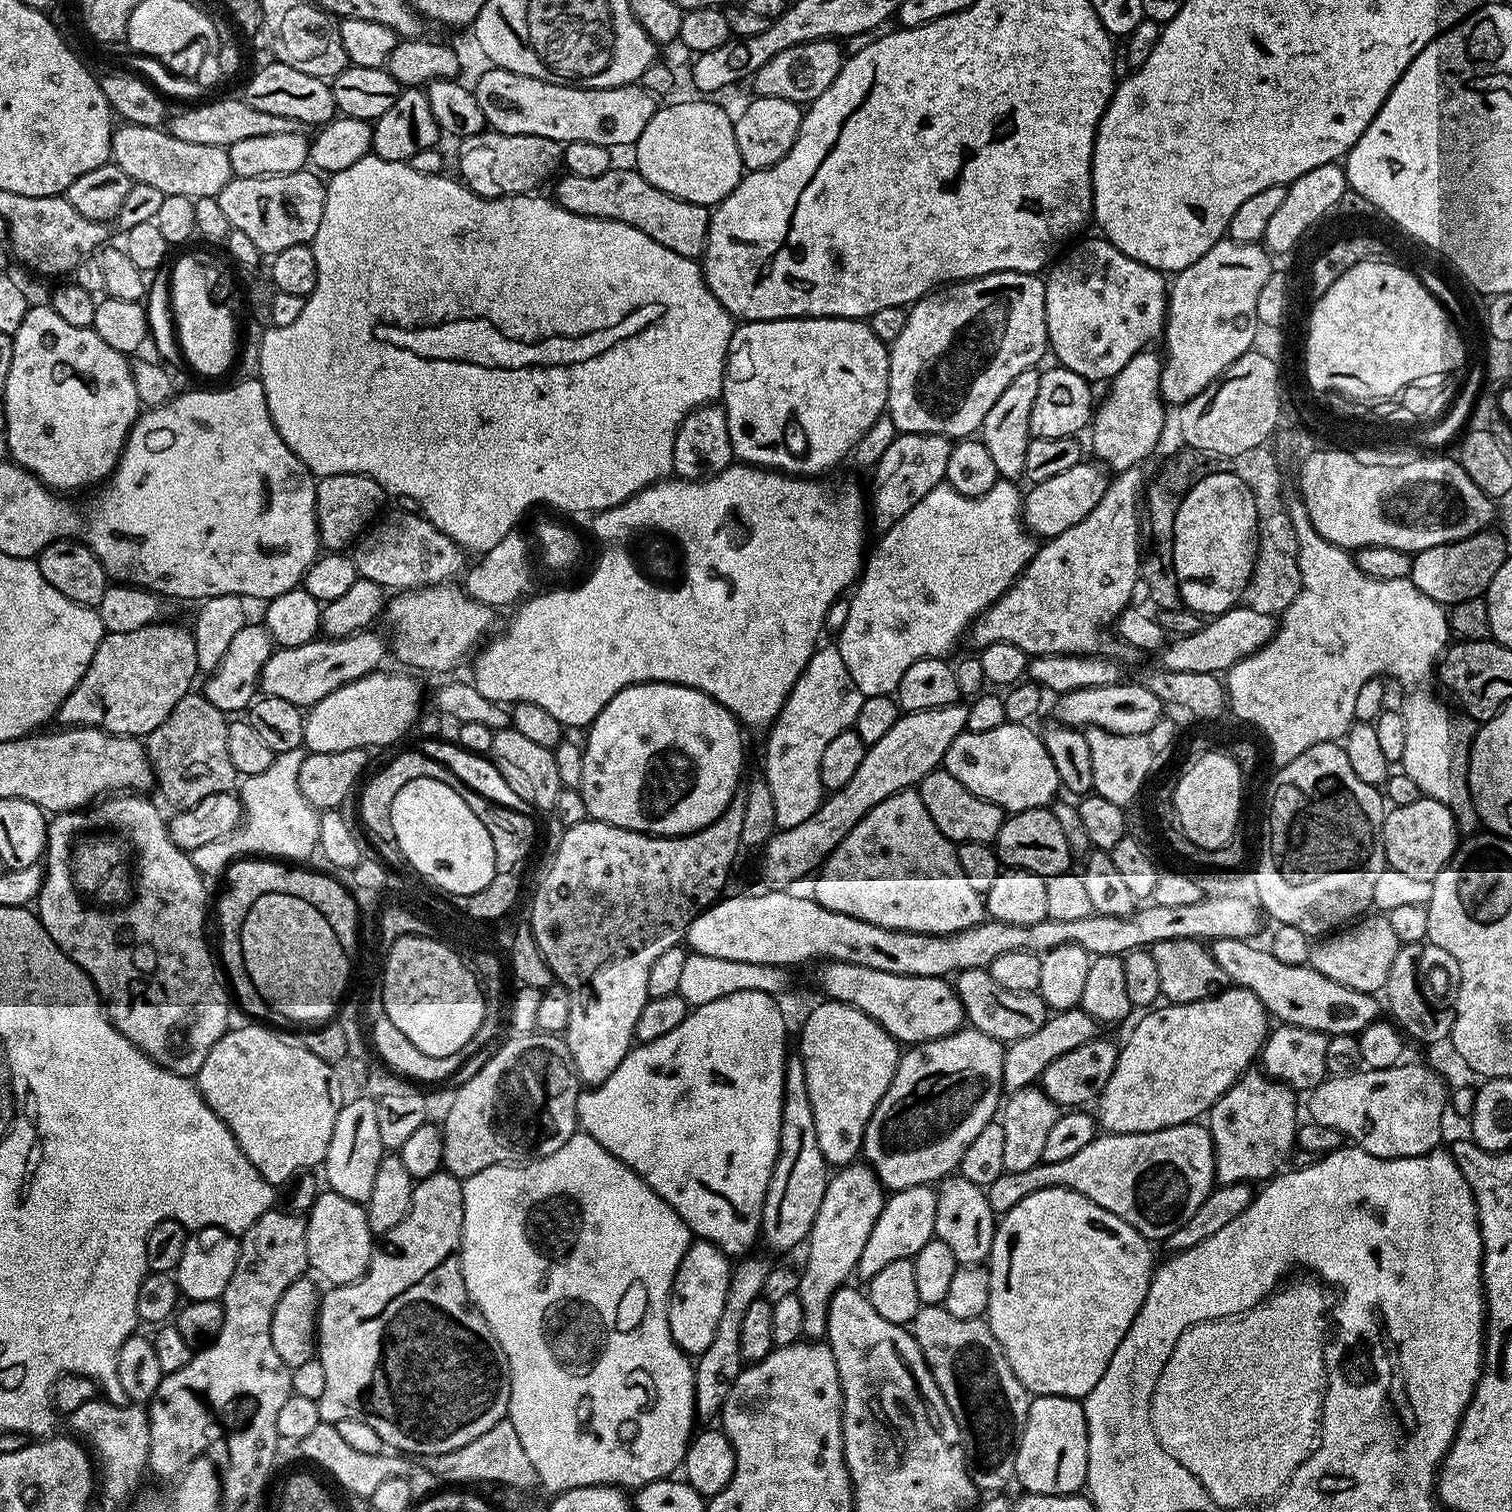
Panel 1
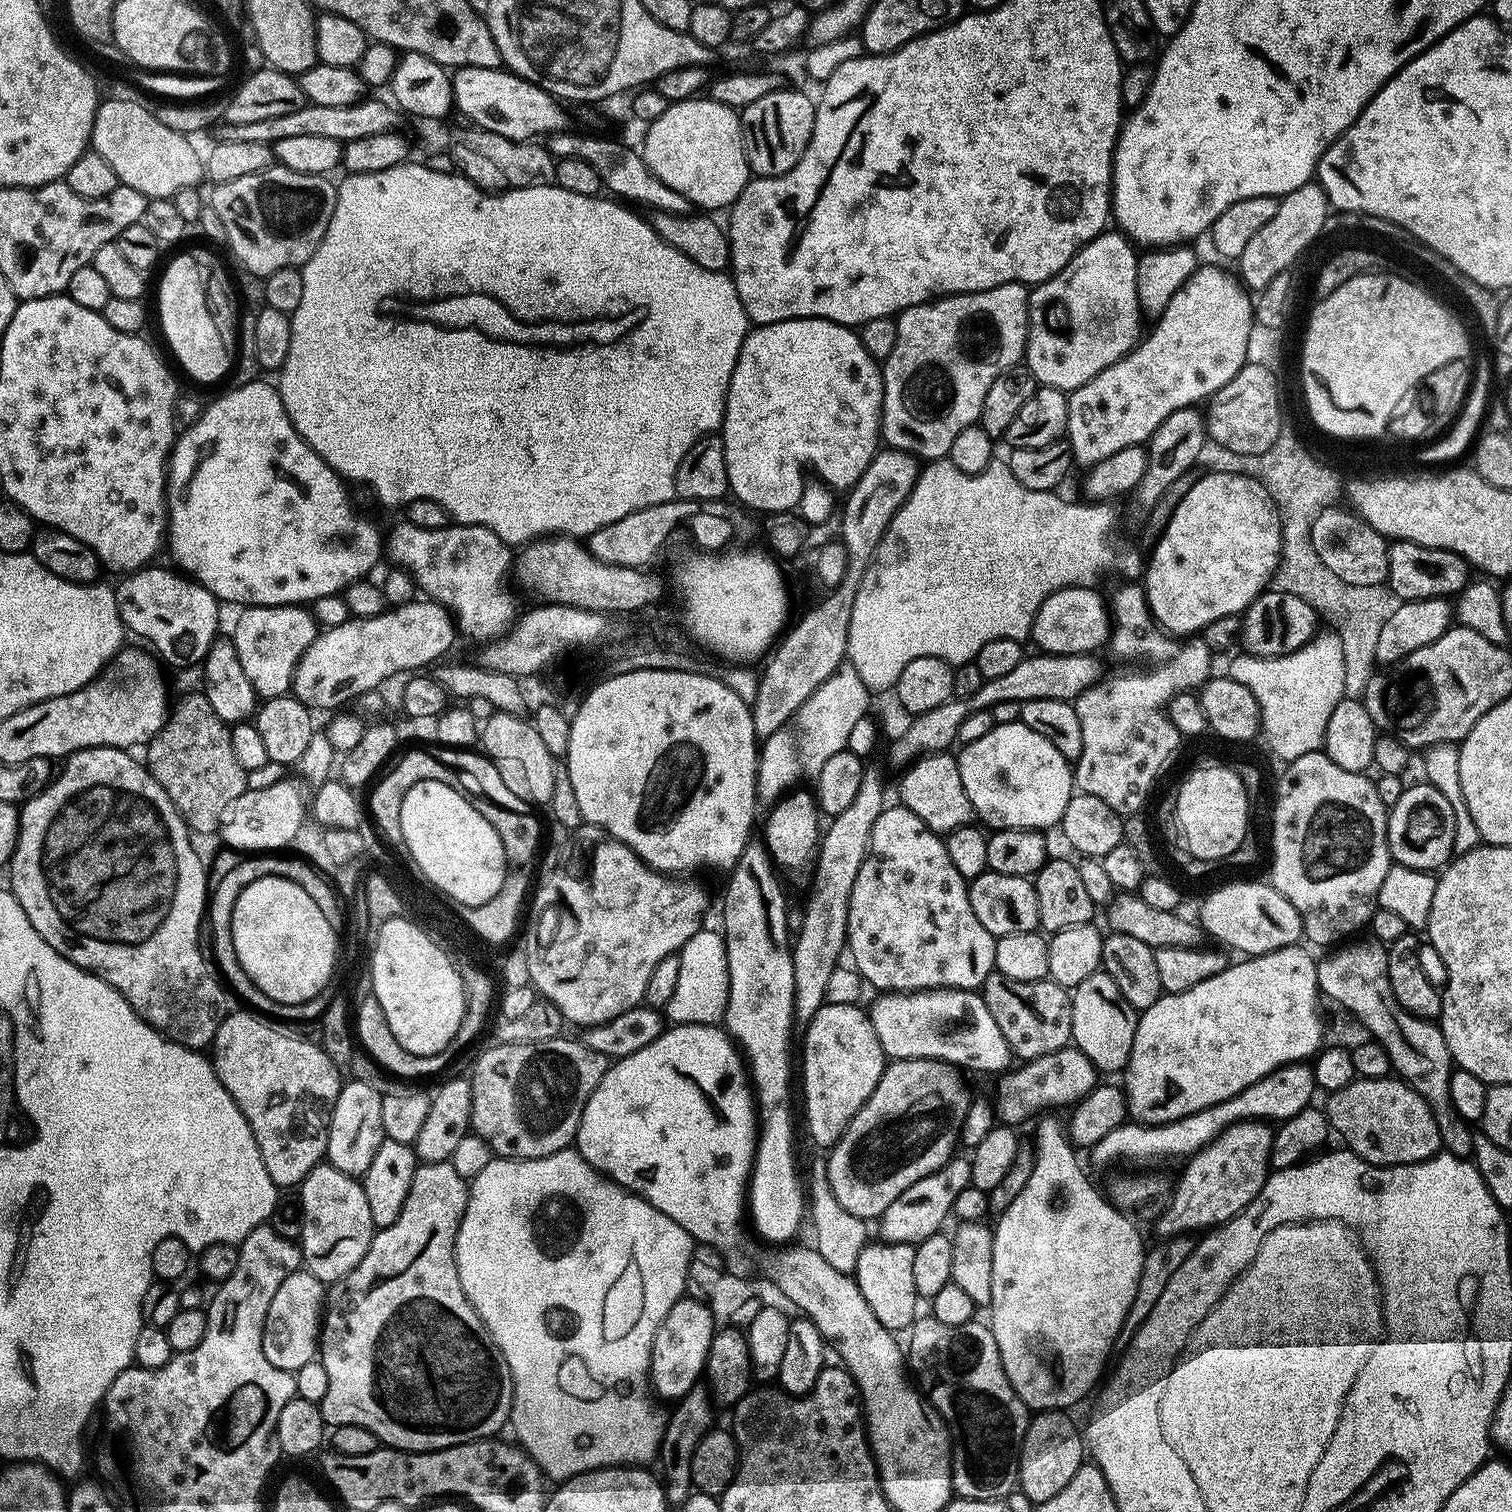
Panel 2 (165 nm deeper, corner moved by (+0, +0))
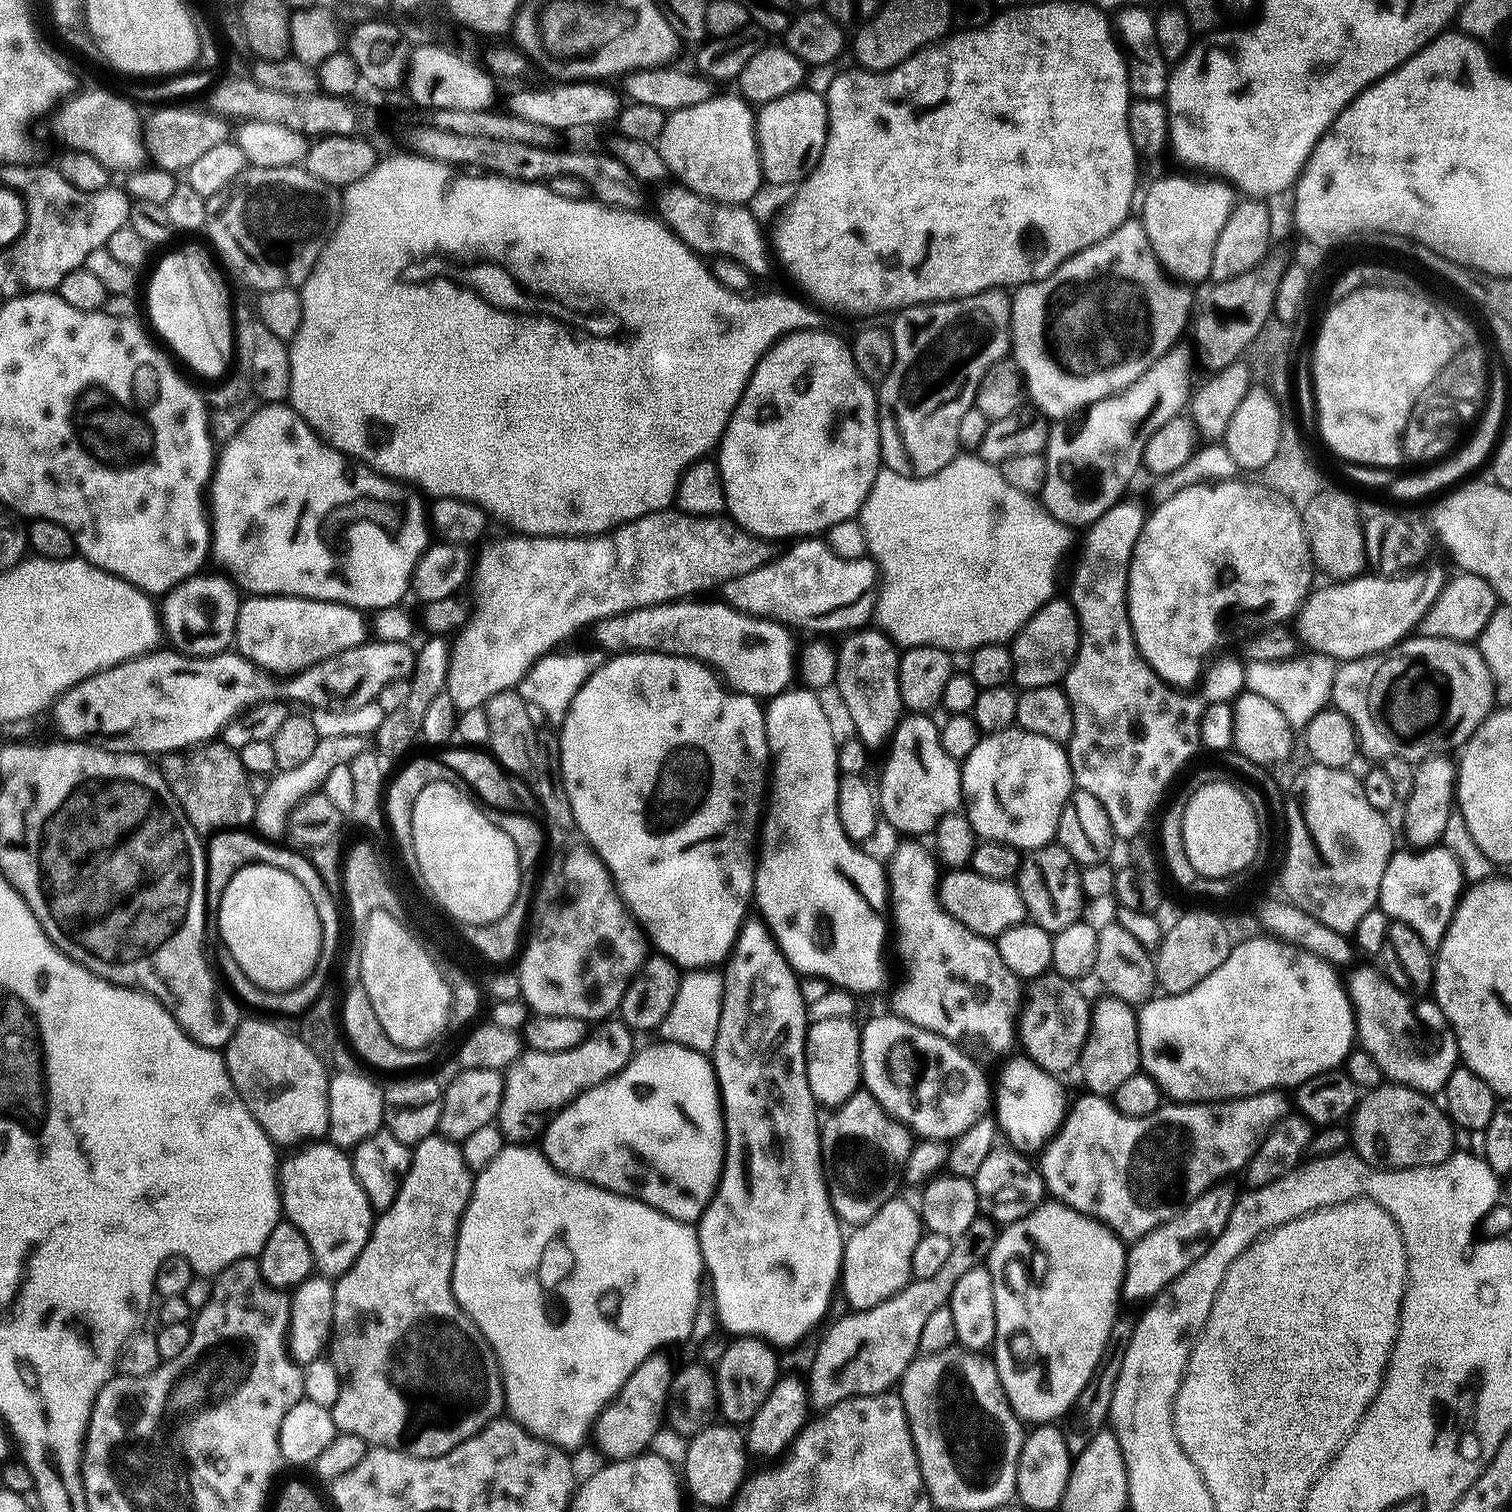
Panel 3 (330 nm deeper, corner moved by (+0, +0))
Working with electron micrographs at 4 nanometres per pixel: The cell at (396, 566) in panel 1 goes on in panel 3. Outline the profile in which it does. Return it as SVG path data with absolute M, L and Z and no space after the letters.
M665 510L662 512L651 512L642 518L632 520L629 524L621 524L620 527L612 529L610 534L597 534L595 536L525 536L523 534L507 534L500 536L497 540L489 539L479 545L480 553L475 553L474 563L470 568L470 586L472 582L472 602L468 620L463 627L455 633L450 644L450 655L448 657L448 683L446 692L456 692L456 700L460 704L472 704L475 708L483 708L494 694L515 689L520 679L525 676L535 660L548 655L557 647L559 640L575 634L579 628L595 625L598 620L605 620L608 616L614 616L618 612L629 612L635 608L645 608L655 604L666 604L685 598L695 597L697 594L708 594L711 588L719 589L730 578L738 578L742 574L750 574L750 570L758 570L758 566L768 563L773 559L773 545L763 540L761 536L751 536L746 529L741 528L735 520L727 515L718 516L691 516L679 510Z

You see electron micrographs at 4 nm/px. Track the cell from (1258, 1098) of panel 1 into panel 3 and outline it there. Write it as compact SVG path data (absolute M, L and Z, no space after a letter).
M1217 1182L1198 1198L1194 1198L1194 1202L1190 1202L1166 1222L1146 1233L1141 1240L1131 1241L1124 1258L1123 1299L1151 1301L1170 1281L1178 1278L1182 1270L1202 1258L1214 1238L1222 1234L1230 1218L1230 1210L1236 1205L1237 1195L1237 1189L1232 1189L1228 1182Z

